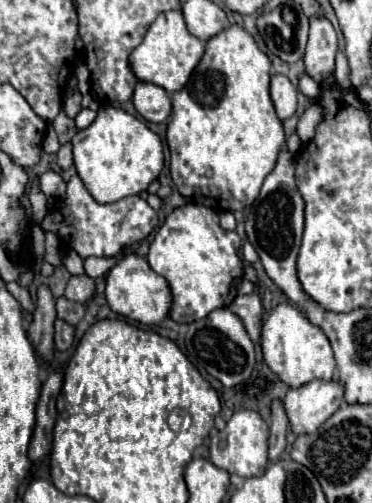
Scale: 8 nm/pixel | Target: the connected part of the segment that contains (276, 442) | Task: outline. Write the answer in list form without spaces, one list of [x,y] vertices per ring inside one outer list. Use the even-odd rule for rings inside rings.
[[[272,400],[270,412],[272,412],[272,424],[270,424],[270,458],[278,460],[278,458],[282,458],[282,452],[284,452],[284,446],[286,446],[288,420],[286,420],[286,412],[284,412],[280,400]]]

